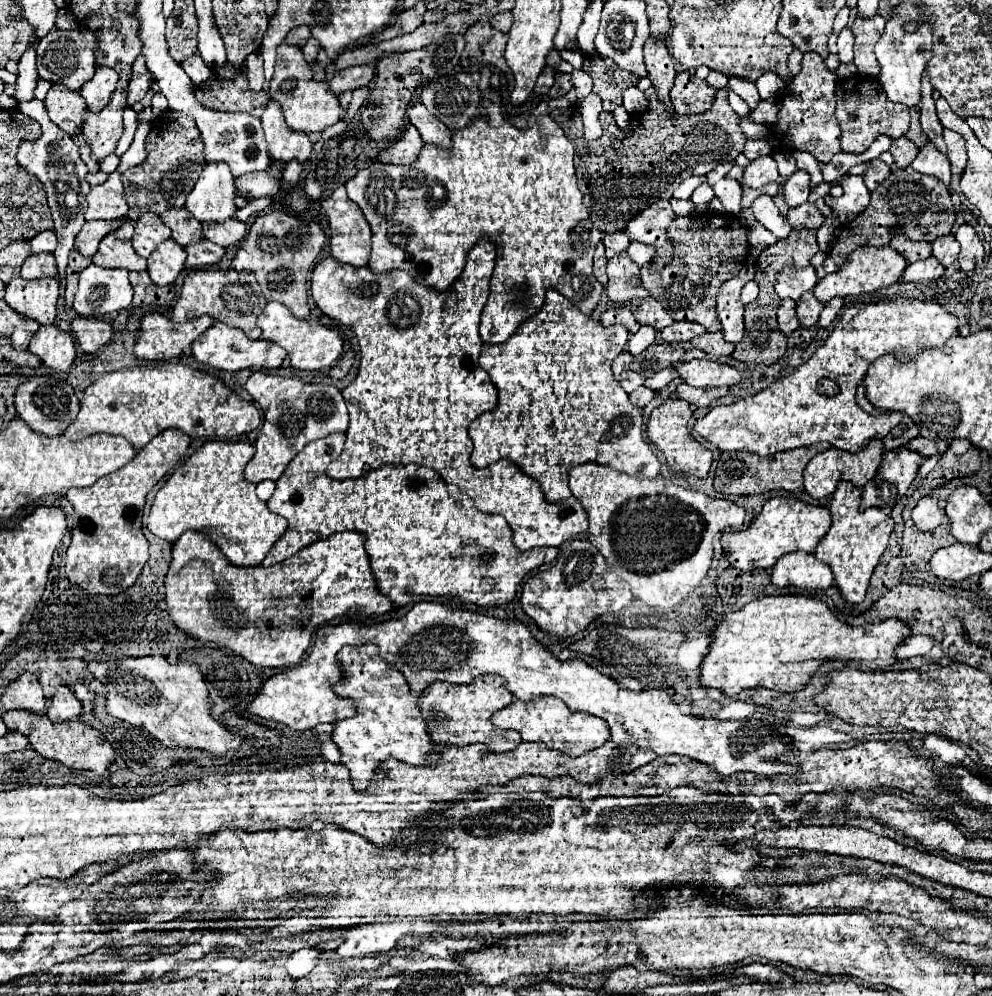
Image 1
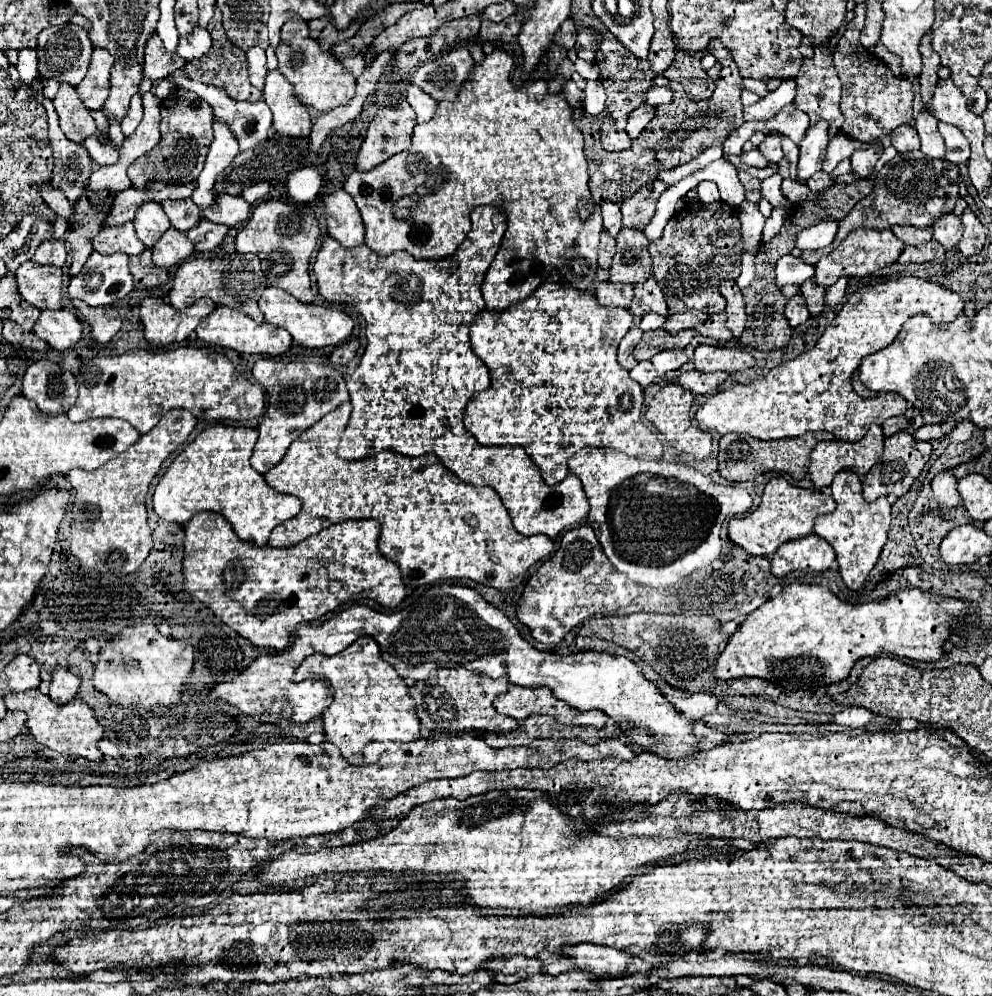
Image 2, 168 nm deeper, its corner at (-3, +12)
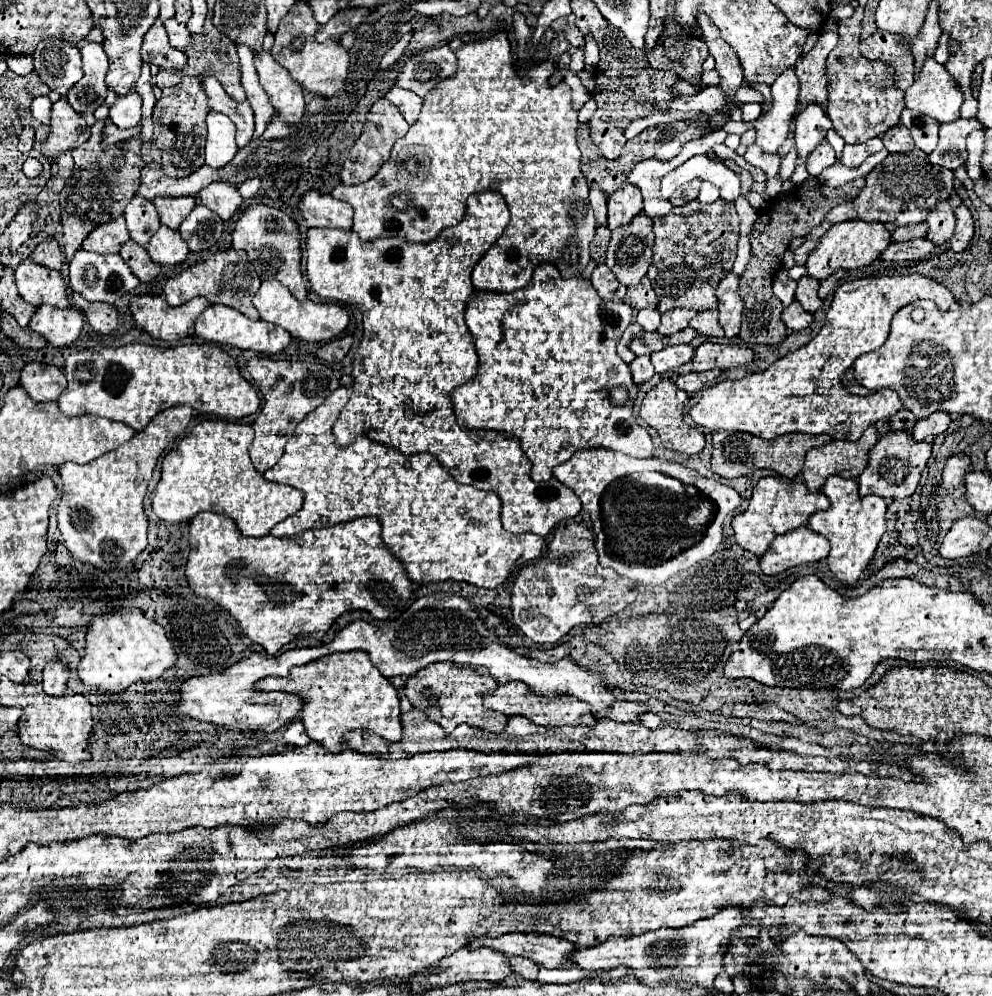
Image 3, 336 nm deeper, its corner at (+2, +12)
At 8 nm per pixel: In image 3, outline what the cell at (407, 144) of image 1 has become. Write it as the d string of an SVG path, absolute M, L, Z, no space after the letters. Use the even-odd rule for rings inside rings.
M385 97L377 99L371 107L371 111L367 113L367 121L363 125L363 131L359 135L359 139L353 143L347 159L345 159L345 165L341 169L341 181L345 185L359 185L359 183L365 183L367 179L373 177L373 173L389 159L391 155L391 149L395 145L395 141L399 137L403 137L407 133L409 125L407 121L403 119L401 111Z

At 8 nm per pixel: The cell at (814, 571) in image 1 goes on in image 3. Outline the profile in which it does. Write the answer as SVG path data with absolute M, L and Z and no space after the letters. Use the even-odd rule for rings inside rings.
M809 527L793 529L783 537L777 537L775 543L761 557L761 571L765 575L779 575L785 569L815 563L829 555L829 541L811 531Z

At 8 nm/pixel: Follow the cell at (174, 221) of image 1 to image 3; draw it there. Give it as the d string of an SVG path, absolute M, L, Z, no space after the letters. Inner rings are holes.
M157 197L153 203L157 207L161 223L171 229L179 229L185 215L189 215L189 211L193 211L193 207L197 205L197 199L195 197Z

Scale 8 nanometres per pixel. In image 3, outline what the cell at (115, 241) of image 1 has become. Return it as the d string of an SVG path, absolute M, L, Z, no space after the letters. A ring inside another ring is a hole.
M117 217L89 233L89 237L83 241L83 249L95 251L95 253L119 253L121 247L129 241L129 231L125 227L125 219Z

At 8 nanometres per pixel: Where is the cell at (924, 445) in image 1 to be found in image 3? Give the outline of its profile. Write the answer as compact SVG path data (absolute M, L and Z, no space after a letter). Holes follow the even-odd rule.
M941 413L929 415L925 419L919 419L915 423L915 429L913 429L913 439L915 441L929 441L931 443L935 435L943 433L949 427L949 423L951 423L951 417L949 415L941 415Z

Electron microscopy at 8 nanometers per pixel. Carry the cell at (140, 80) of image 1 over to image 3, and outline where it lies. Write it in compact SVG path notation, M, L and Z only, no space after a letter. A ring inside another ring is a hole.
M159 19L145 33L141 55L143 55L145 63L153 63L153 65L157 65L161 69L169 69L169 71L183 71L187 65L187 57L183 55L183 51L171 47L171 43L167 39L167 31Z

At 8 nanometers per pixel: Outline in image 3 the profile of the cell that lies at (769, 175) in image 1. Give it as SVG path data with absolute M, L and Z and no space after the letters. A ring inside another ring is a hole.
M793 69L781 73L777 81L771 85L773 89L773 105L771 109L753 121L757 129L757 145L765 153L777 153L777 149L785 143L789 133L789 119L797 111L797 95L799 83Z

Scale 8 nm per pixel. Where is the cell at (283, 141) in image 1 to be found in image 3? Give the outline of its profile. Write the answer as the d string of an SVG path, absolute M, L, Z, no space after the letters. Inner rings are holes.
M255 53L255 67L261 79L265 93L269 95L271 105L277 111L277 117L285 119L287 125L299 123L303 117L303 89L289 79L289 73L283 71L279 63L275 63L271 53Z

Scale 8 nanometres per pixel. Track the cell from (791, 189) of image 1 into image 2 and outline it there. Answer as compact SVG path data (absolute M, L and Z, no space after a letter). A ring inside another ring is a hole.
M814 123L808 127L804 139L800 141L800 161L798 161L798 181L810 179L822 169L822 161L828 147L828 127L826 123Z

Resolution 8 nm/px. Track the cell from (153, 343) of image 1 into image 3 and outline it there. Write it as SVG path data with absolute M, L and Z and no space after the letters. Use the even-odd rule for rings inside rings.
M139 295L131 299L131 313L135 321L153 337L161 341L179 341L189 335L195 319L209 307L205 297L195 297L179 307L171 307L161 297Z

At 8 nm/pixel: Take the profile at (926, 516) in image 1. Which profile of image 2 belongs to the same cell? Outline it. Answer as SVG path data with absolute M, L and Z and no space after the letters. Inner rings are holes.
M942 471L932 479L932 493L944 507L956 507L960 503L958 495L958 479L950 471Z

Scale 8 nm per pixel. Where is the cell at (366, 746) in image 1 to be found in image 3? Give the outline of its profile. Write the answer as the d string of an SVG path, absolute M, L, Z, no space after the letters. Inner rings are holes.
M351 651L351 653L333 653L325 659L317 659L309 665L293 667L289 677L265 677L257 683L259 691L285 691L291 693L299 689L305 697L305 707L301 709L301 721L305 733L321 743L329 753L343 751L343 737L351 729L363 729L375 733L389 743L401 739L401 711L397 689L383 677L377 667L371 663L369 653Z

